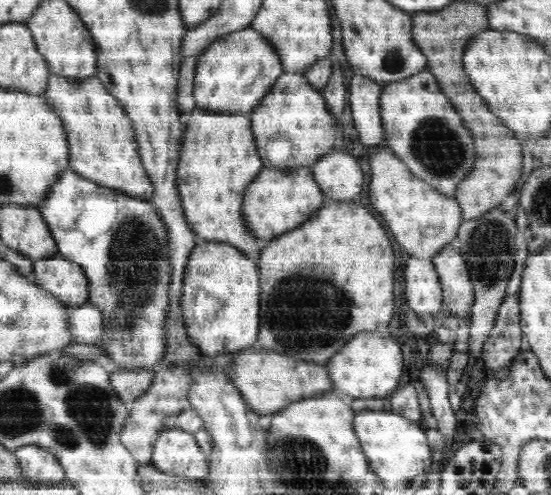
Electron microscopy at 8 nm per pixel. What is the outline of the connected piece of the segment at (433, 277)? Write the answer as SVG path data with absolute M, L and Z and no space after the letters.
M410 257L405 267L405 299L417 315L437 313L444 305L440 277L432 260Z

